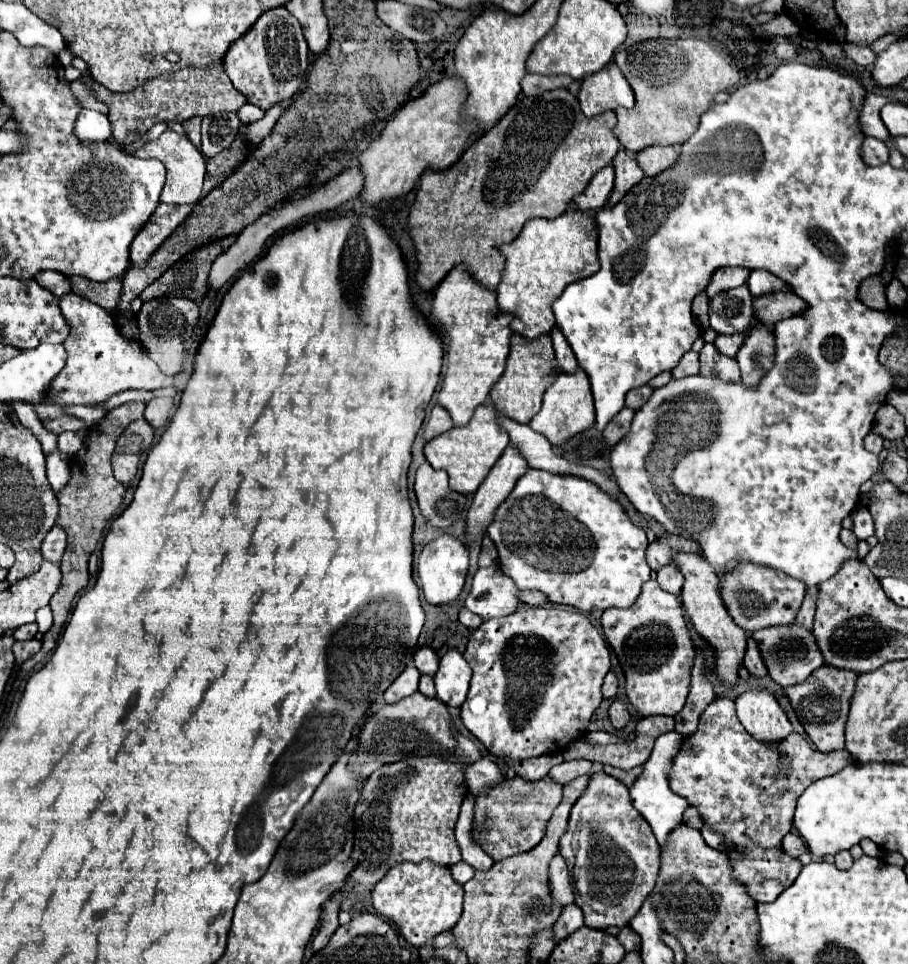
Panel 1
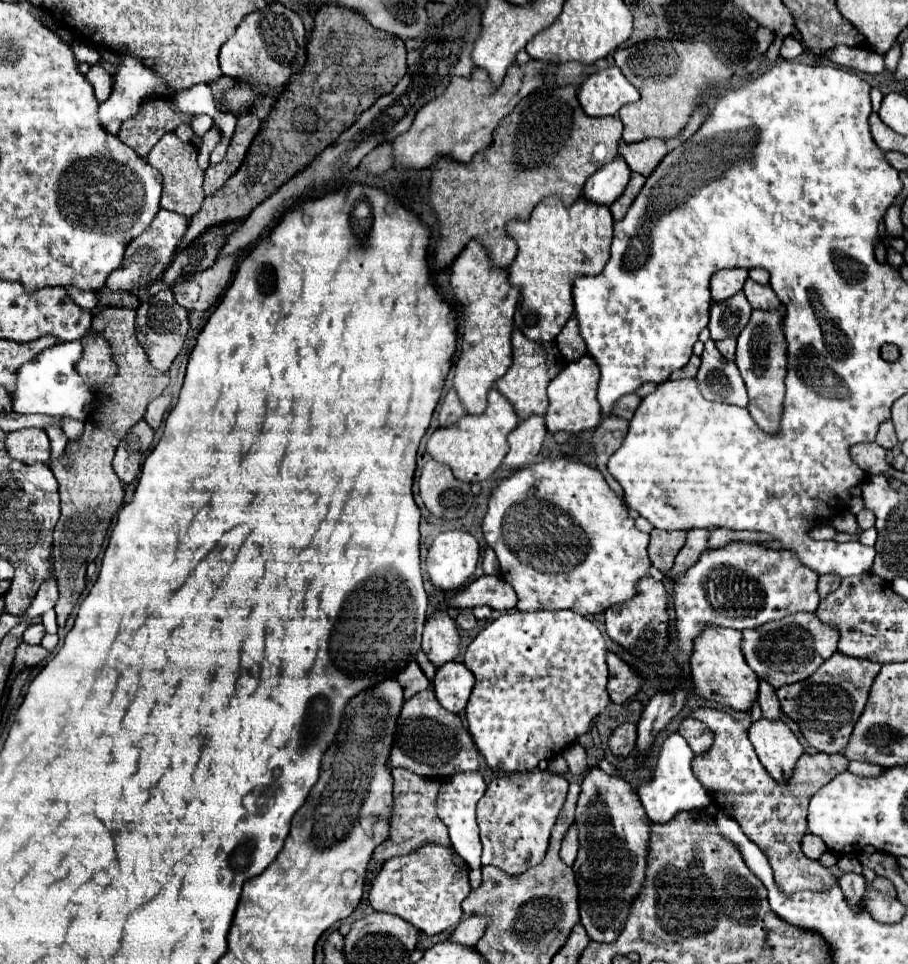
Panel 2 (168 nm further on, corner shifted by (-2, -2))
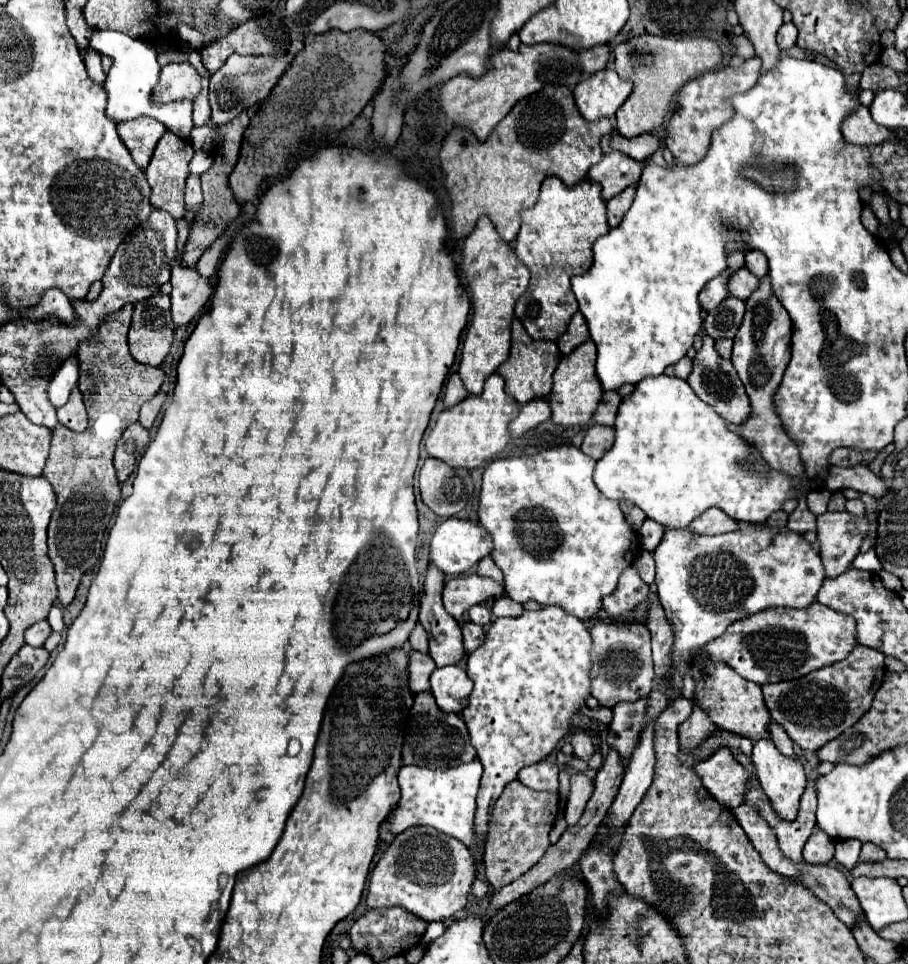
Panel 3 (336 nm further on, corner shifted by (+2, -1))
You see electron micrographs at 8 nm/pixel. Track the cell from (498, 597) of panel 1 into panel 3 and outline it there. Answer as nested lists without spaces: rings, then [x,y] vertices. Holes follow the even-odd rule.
[[[478,604],[478,606],[472,606],[468,610],[468,620],[474,622],[474,624],[480,624],[480,626],[486,626],[486,624],[492,622],[492,612],[488,610],[488,606]]]

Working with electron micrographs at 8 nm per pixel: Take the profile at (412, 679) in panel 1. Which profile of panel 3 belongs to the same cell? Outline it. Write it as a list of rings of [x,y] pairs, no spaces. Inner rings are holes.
[[[416,650],[410,652],[410,666],[408,666],[408,670],[410,670],[410,690],[414,694],[430,690],[430,684],[426,684],[426,682],[430,678],[430,674],[434,672],[434,668],[436,668],[436,664],[430,658],[430,654],[416,652]]]

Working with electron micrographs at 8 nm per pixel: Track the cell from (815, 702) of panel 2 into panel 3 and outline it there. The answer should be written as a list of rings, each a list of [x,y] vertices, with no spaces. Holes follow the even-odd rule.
[[[856,646],[850,656],[838,664],[820,668],[798,680],[764,684],[762,692],[772,720],[776,720],[800,748],[816,752],[868,712],[884,674],[884,654],[868,646]]]

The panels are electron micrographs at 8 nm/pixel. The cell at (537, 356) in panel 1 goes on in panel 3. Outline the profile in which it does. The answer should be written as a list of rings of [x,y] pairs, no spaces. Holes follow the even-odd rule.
[[[520,320],[512,322],[512,348],[510,356],[504,364],[500,364],[498,374],[506,380],[506,392],[518,400],[518,404],[526,404],[536,396],[548,396],[552,390],[552,374],[560,362],[558,346],[550,340],[532,340]]]

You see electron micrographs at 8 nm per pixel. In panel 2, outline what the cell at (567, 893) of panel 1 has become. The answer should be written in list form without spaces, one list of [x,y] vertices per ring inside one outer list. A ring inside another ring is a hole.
[[[570,827],[564,841],[562,841],[562,849],[560,849],[560,859],[566,865],[574,865],[576,859],[576,851],[578,851],[578,837],[576,837],[576,827]]]

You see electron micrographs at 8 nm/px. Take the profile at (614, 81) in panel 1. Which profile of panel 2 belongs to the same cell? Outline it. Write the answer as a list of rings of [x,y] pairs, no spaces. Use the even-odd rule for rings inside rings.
[[[618,67],[592,73],[578,91],[578,101],[590,117],[616,115],[626,103],[638,101],[636,87],[622,75]]]

